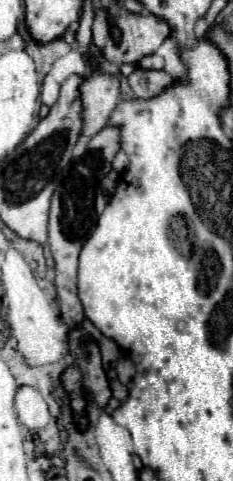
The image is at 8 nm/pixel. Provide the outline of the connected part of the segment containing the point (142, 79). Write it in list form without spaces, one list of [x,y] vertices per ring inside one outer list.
[[[136,68],[128,76],[128,84],[138,98],[152,98],[156,92],[162,92],[166,86],[174,84],[174,78],[164,70],[142,70]]]

